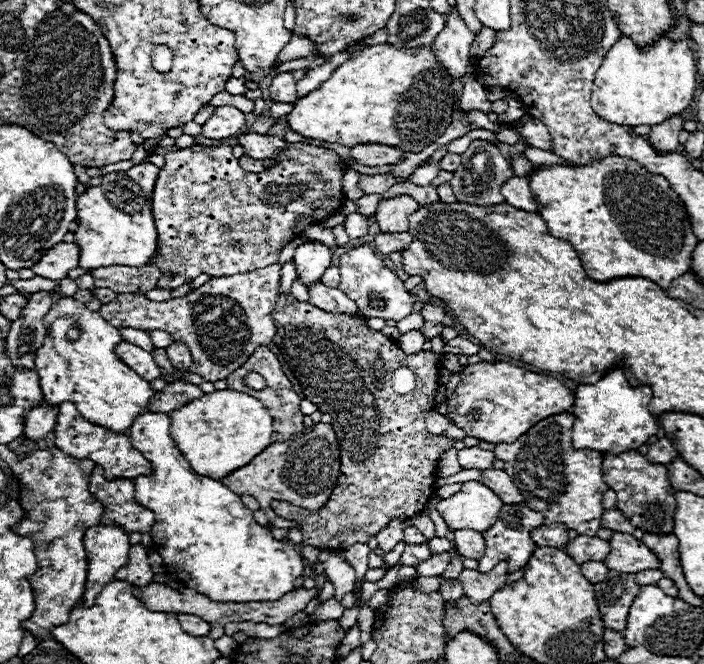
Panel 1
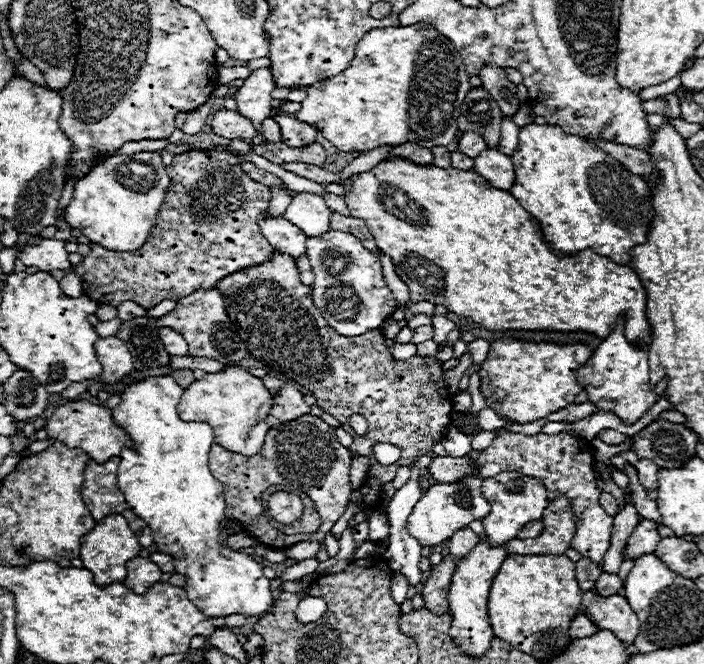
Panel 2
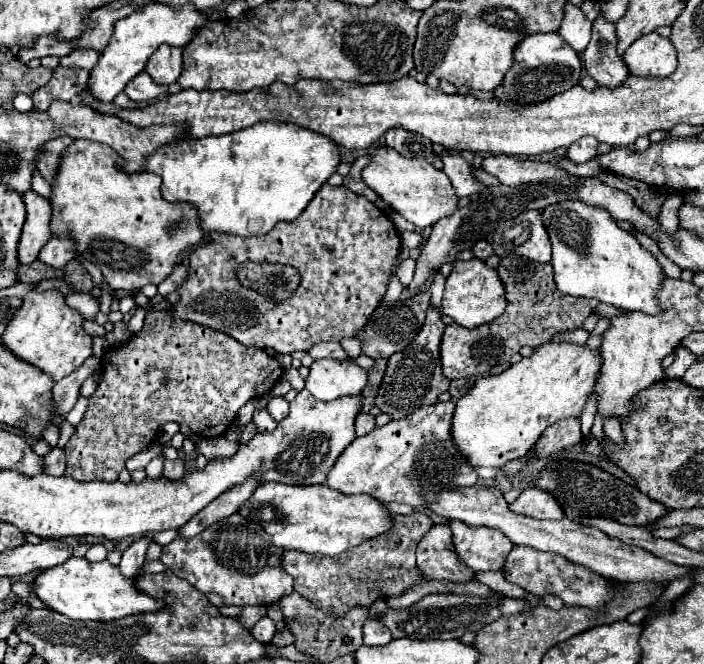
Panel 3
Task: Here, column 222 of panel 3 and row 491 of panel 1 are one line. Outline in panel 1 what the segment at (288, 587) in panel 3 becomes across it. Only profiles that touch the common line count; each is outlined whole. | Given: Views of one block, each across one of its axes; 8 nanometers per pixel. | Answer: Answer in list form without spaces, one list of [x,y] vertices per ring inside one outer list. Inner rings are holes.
[[[570,412],[550,416],[538,424],[534,424],[526,434],[522,434],[512,444],[498,444],[494,454],[504,462],[506,474],[510,474],[512,482],[522,490],[524,502],[528,508],[544,514],[544,524],[550,526],[554,522],[566,524],[568,530],[576,530],[584,536],[596,536],[602,522],[602,496],[608,490],[602,478],[602,452],[598,450],[576,450],[572,446],[572,424],[574,416]]]

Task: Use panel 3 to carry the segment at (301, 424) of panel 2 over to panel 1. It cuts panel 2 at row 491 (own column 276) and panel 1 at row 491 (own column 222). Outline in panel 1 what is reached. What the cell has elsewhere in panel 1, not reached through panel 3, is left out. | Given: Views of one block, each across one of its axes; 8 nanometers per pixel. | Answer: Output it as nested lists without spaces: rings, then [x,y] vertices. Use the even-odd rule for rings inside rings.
[[[314,424],[310,430],[296,434],[286,442],[272,442],[258,458],[250,464],[230,472],[222,482],[234,490],[234,494],[244,496],[250,494],[260,502],[260,510],[270,516],[274,524],[274,512],[270,510],[270,500],[284,500],[288,504],[296,504],[308,508],[312,512],[320,510],[328,500],[340,476],[340,448],[334,428],[330,424]]]

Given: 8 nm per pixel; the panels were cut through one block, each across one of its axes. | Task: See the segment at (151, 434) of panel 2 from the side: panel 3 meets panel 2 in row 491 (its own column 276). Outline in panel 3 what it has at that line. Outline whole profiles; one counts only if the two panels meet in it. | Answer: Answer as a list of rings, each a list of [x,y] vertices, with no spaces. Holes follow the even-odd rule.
[[[256,122],[240,132],[200,138],[200,142],[176,142],[158,148],[146,162],[146,170],[162,178],[162,196],[168,202],[190,202],[200,212],[206,232],[230,232],[238,236],[260,236],[270,232],[276,222],[294,220],[308,206],[314,194],[338,170],[340,150],[336,142],[322,134],[312,134],[290,122]]]

